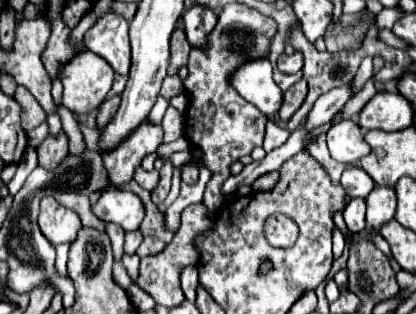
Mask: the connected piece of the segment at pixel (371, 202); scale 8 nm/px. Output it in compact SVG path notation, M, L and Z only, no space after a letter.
M376 187L366 197L366 205L368 205L368 211L366 211L368 225L374 229L380 229L396 215L396 193L392 187Z

